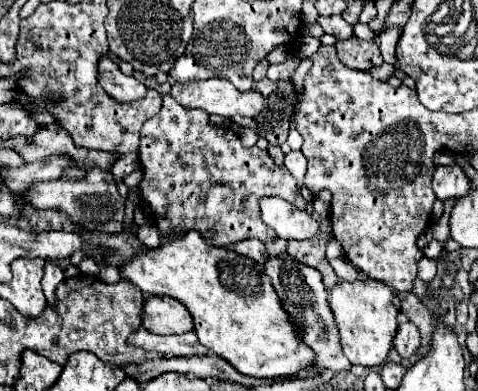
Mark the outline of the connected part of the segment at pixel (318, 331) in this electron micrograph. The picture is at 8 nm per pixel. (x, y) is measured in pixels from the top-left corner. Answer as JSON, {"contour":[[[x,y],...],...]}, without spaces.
{"contour":[[[274,256],[268,258],[264,264],[264,272],[270,276],[272,286],[276,288],[284,310],[290,314],[292,320],[296,320],[300,326],[306,326],[306,334],[304,334],[304,342],[316,352],[316,364],[322,368],[332,370],[334,374],[350,370],[352,364],[348,362],[348,358],[344,356],[340,342],[338,342],[338,328],[334,326],[334,316],[330,312],[328,306],[328,292],[322,284],[322,276],[318,270],[304,266],[296,260],[292,260],[290,256]]]}

